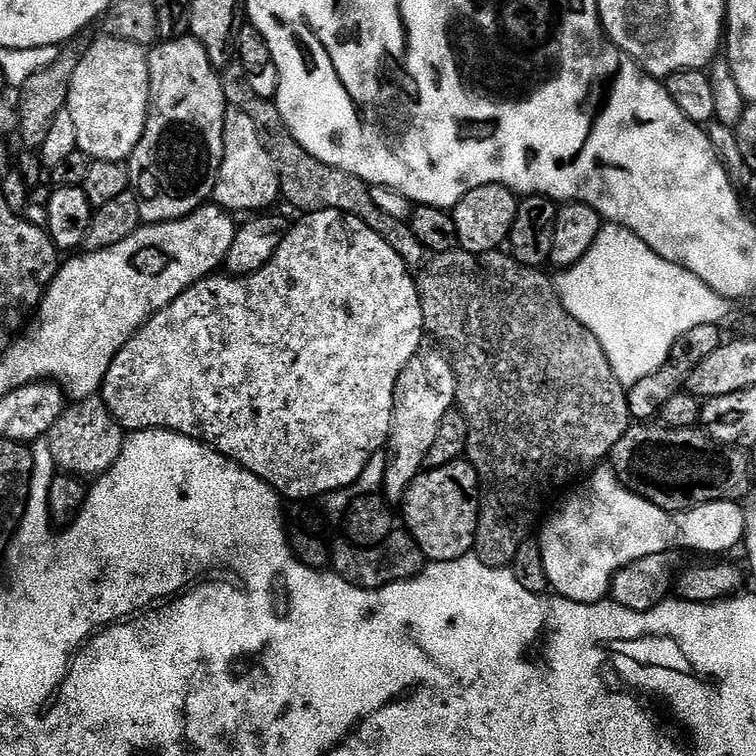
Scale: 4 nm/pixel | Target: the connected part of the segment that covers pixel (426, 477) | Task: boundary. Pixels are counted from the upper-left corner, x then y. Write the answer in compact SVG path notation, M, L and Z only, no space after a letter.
M461 458L441 468L421 471L409 483L402 507L406 530L418 542L429 561L457 560L469 555L476 547L476 531L480 521L482 489L480 475L474 465Z

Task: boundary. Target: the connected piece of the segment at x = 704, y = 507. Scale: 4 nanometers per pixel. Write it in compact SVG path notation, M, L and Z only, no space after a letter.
M600 466L595 469L587 477L588 485L585 488L580 488L548 521L543 521L542 527L538 532L538 539L540 541L540 549L542 550L542 566L546 566L546 578L548 579L548 587L555 595L565 596L567 600L573 600L574 602L582 602L583 604L598 604L601 600L605 599L609 595L612 587L612 580L615 578L618 572L621 572L623 568L629 568L634 562L638 562L642 558L647 556L664 556L668 554L671 548L689 548L692 552L709 552L710 555L716 556L719 552L732 552L735 548L739 549L743 543L745 536L745 512L743 505L735 500L719 500L718 502L709 502L708 504L697 504L696 507L688 509L686 512L677 512L669 510L667 512L664 506L659 503L648 500L639 491L631 492L630 489L624 488L624 484L619 475L611 467Z

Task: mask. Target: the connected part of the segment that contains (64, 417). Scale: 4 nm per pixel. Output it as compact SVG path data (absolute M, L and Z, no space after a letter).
M93 398L65 407L64 413L58 418L58 422L54 422L46 439L57 469L79 474L84 478L99 478L112 469L114 462L120 457L126 432L110 414L103 399Z

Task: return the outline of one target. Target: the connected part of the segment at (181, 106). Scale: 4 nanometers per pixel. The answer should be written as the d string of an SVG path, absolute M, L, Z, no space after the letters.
M184 34L181 40L172 39L176 38L157 43L148 52L150 102L146 130L126 161L131 187L140 199L144 224L165 224L171 220L180 220L205 207L213 199L224 157L224 119L230 105L224 97L221 73L210 62L204 47L191 35Z

